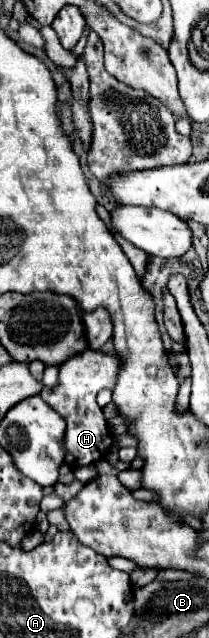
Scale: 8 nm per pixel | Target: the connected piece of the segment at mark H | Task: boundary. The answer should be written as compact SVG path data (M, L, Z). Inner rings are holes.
M84 350L70 356L66 362L58 366L58 384L52 390L42 390L40 396L46 404L52 406L66 420L64 432L64 452L66 462L70 466L86 466L104 458L108 448L112 446L112 436L108 432L108 422L102 414L102 408L96 404L96 394L102 388L114 388L118 374L118 358L106 356L102 352Z

